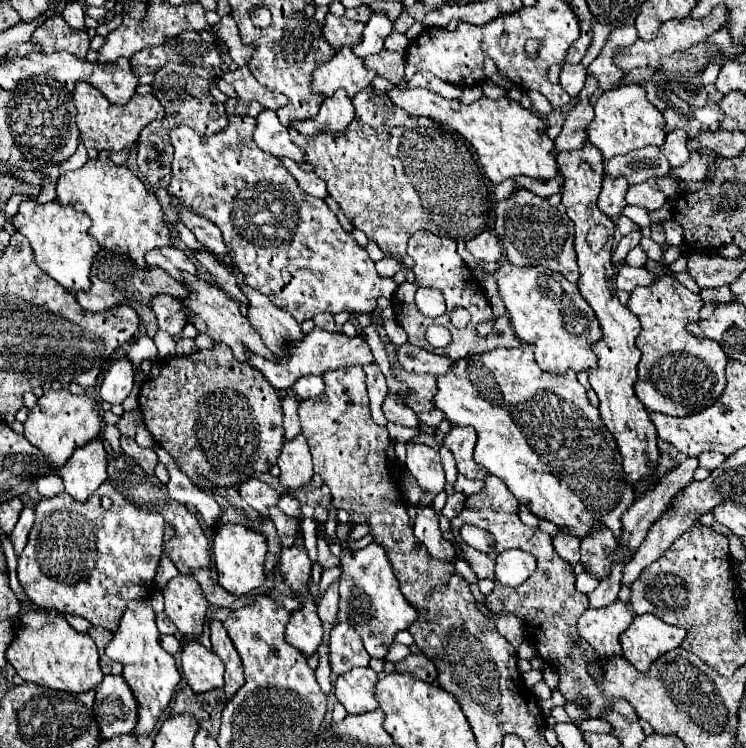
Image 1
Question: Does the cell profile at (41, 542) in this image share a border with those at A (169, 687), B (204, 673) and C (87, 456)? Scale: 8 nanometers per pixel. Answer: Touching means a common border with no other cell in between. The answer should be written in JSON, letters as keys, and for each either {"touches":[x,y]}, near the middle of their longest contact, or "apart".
{"A":{"touches":[125,610]},"B":"apart","C":{"touches":[89,496]}}

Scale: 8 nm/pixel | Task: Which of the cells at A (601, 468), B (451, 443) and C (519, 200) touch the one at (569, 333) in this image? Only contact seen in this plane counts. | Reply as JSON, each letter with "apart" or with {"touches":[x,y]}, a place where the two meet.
{"A":{"touches":[539,365]},"B":"apart","C":{"touches":[541,265]}}

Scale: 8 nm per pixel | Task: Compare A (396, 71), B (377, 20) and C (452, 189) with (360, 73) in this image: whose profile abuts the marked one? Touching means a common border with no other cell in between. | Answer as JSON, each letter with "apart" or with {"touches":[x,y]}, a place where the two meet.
{"A":{"touches":[369,68]},"B":{"touches":[356,55]},"C":{"touches":[358,91]}}

